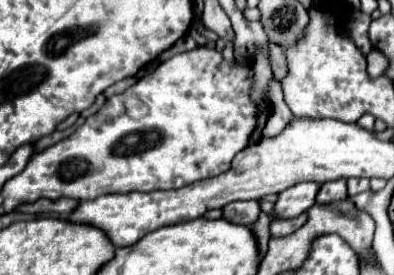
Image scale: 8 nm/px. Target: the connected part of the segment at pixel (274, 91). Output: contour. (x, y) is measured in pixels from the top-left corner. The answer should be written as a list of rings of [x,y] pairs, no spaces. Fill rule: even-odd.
[[[275,76],[269,80],[267,86],[267,98],[269,98],[269,106],[271,106],[271,114],[267,118],[267,124],[263,128],[263,136],[271,138],[275,134],[279,134],[283,130],[283,126],[287,126],[287,122],[291,120],[291,110],[287,108],[287,104],[283,102],[283,94],[281,94],[281,84],[275,80]]]

